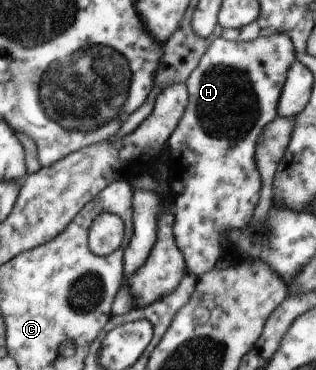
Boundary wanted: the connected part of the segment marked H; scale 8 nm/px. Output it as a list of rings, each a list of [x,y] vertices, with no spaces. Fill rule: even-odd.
[[[287,34],[253,41],[213,39],[184,81],[188,100],[174,132],[167,138],[166,183],[173,208],[172,236],[193,275],[209,271],[221,255],[225,233],[251,221],[259,197],[254,149],[263,126],[276,117],[286,71],[296,60]]]

